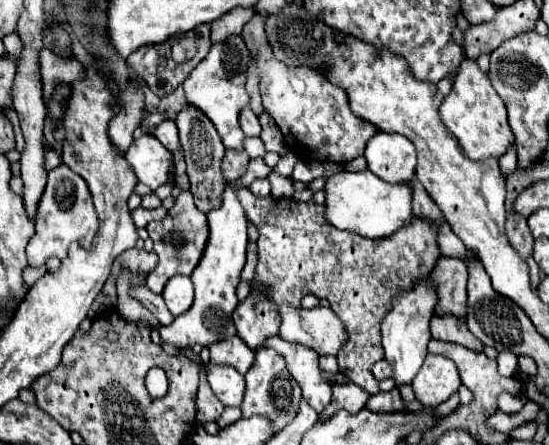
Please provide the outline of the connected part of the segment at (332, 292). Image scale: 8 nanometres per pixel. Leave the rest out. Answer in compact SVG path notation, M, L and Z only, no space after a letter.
M249 188L239 190L239 200L247 212L247 218L259 230L259 240L257 240L259 264L257 264L255 278L251 282L251 290L259 290L269 300L273 300L273 304L293 304L293 298L303 298L305 294L327 298L331 304L331 310L345 324L345 332L349 336L349 340L343 344L343 348L337 354L341 372L345 372L351 382L367 390L370 395L381 392L379 382L371 374L371 366L383 358L381 322L389 314L393 298L399 292L411 290L415 280L421 280L433 272L441 256L439 246L435 244L435 228L431 228L427 220L415 218L407 228L403 228L403 232L397 232L397 236L371 240L355 232L345 232L331 226L325 216L325 204L317 204L313 200L295 202L293 198L289 200L277 200L273 196L257 198L249 192Z

